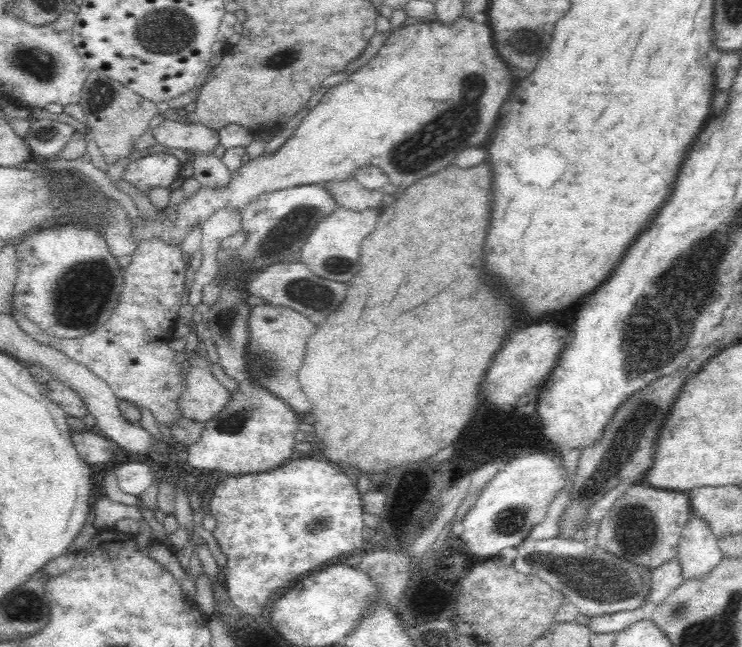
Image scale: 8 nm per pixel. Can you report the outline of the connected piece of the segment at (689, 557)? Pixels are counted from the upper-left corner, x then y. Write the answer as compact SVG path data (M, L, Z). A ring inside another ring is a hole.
M692 514L686 528L682 528L682 540L678 550L682 580L704 580L704 576L710 574L722 558L724 554L714 532L698 514Z

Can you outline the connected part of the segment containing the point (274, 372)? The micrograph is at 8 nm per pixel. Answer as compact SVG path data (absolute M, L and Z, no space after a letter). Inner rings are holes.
M260 304L250 310L246 332L248 332L248 342L244 352L244 364L250 380L266 388L276 398L282 398L294 412L308 414L310 402L306 400L306 394L298 384L298 370L306 360L304 356L306 342L316 332L316 326L310 324L310 320L296 314L294 310Z

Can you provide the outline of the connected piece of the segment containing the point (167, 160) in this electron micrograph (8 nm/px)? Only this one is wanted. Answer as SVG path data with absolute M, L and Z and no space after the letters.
M154 154L154 156L144 156L136 162L128 164L128 170L124 178L136 186L142 186L146 192L148 186L170 186L178 172L186 172L184 164L176 160L174 156L168 154Z

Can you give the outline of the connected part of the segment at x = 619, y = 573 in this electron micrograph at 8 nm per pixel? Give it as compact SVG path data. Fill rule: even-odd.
M528 538L520 546L516 546L512 568L516 568L522 576L540 576L542 582L562 592L568 602L576 604L580 614L586 614L590 618L640 608L650 592L650 570L646 566L630 564L628 560L616 558L602 548L586 550L582 540Z

